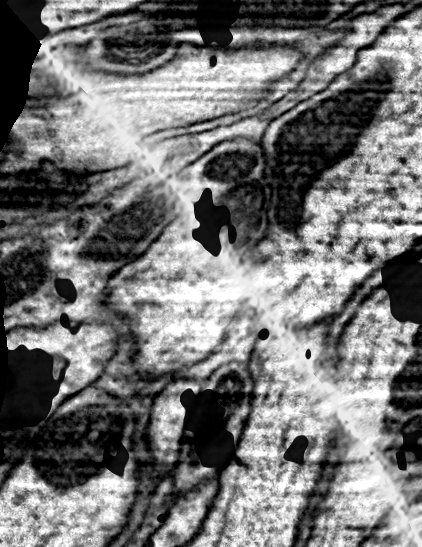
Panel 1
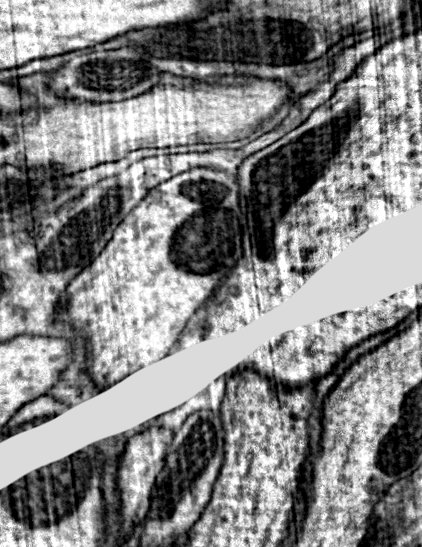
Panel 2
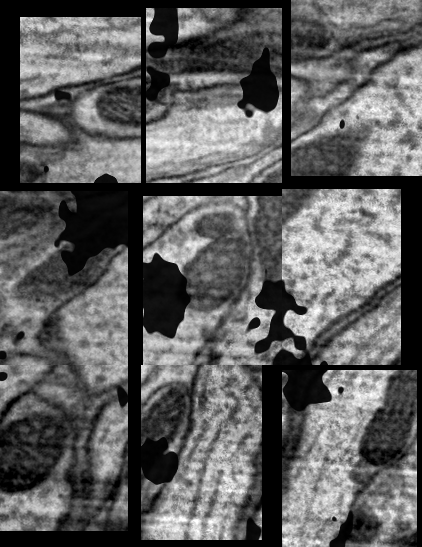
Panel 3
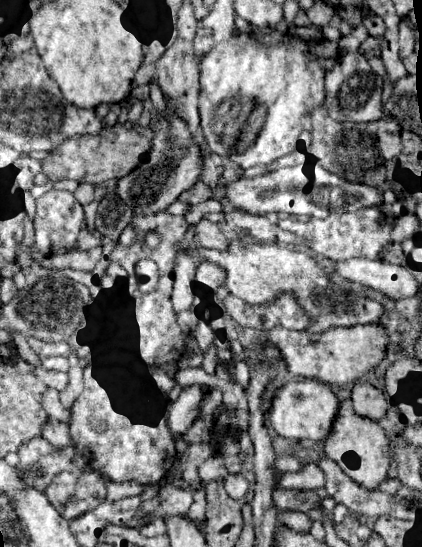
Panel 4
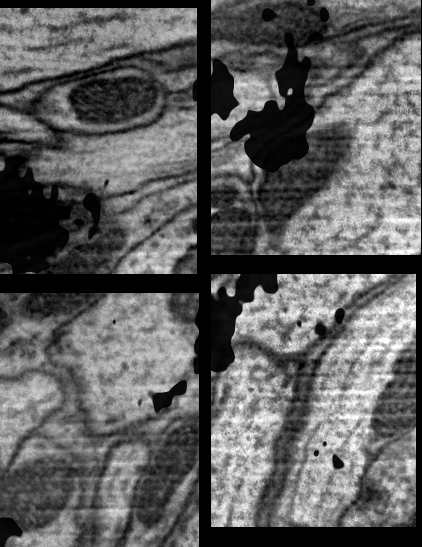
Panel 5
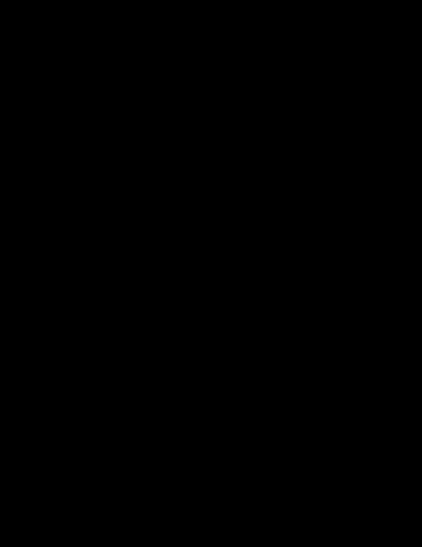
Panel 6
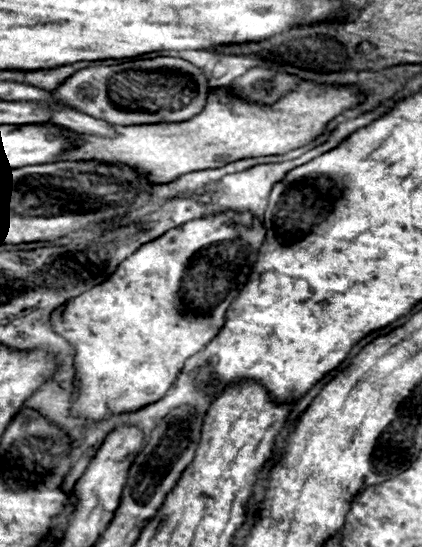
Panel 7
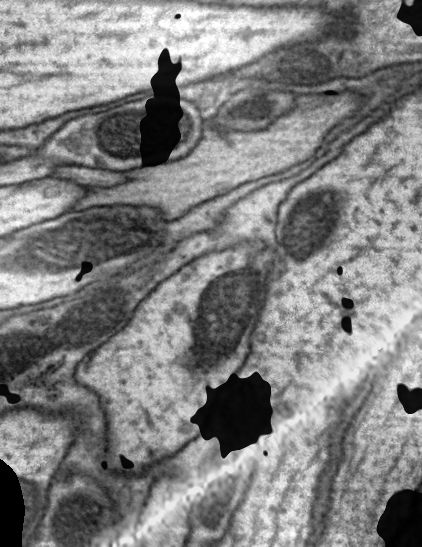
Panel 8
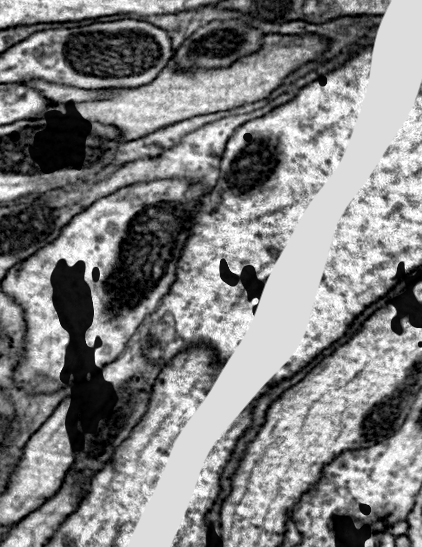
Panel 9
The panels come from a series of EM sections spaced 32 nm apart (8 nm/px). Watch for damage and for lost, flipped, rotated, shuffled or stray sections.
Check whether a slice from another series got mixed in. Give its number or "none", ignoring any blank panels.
4

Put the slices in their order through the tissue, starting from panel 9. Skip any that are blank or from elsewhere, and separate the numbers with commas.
9, 8, 7, 5, 3, 2, 1

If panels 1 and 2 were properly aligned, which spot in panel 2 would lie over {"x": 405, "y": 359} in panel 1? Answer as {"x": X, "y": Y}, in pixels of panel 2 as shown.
{"x": 392, "y": 423}

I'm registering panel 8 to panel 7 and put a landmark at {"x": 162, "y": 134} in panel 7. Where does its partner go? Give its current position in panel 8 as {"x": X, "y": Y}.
{"x": 160, "y": 172}

